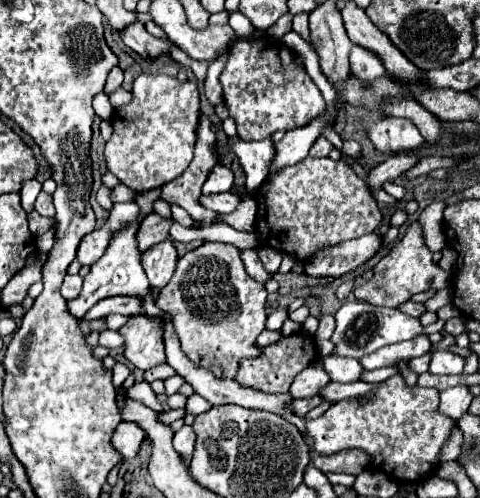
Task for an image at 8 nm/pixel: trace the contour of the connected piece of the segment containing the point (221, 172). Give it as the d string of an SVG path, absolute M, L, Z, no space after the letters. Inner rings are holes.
M218 164L218 168L214 168L214 170L208 174L208 178L206 178L204 186L202 186L202 194L208 196L208 194L228 192L228 190L232 188L232 184L234 184L232 172L230 172L226 166Z

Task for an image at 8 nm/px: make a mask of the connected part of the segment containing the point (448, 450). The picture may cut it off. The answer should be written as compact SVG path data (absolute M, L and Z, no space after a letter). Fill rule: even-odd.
M454 426L452 430L452 436L448 438L448 444L444 444L442 448L442 454L440 454L440 460L438 464L444 464L444 462L456 462L462 454L462 444L464 444L464 436L462 436L462 430L458 426Z

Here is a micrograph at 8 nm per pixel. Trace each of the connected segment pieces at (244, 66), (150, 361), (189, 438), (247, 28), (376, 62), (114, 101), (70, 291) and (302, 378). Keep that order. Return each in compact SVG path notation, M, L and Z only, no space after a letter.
M270 36L252 40L234 40L228 48L228 60L220 74L222 96L228 114L234 118L242 140L264 140L278 130L292 130L310 124L326 112L326 102L318 86L310 80L304 66L296 64L296 54Z
M136 314L118 332L124 336L124 358L134 368L148 370L166 360L162 318Z
M182 426L176 434L174 434L174 450L182 456L182 458L190 458L192 456L192 450L194 450L194 440L196 440L196 434L192 432L190 426Z
M240 12L229 13L228 24L235 31L237 37L248 36L255 31L248 18Z
M358 44L352 46L352 52L349 55L350 70L362 78L364 84L374 81L376 76L384 76L386 68L384 62L380 60L380 56L372 54L372 50L368 48L360 48Z
M120 88L120 90L116 90L116 92L110 94L110 104L112 104L112 108L120 108L120 106L124 106L128 100L132 100L132 94L126 92L124 88Z
M68 274L62 282L62 296L66 300L72 300L80 292L80 288L82 288L82 276L70 276Z
M316 356L316 360L312 360L312 364L308 368L304 368L304 372L296 374L296 380L292 382L290 394L294 398L312 398L324 386L328 386L328 382L330 382L330 376L324 372L322 356Z

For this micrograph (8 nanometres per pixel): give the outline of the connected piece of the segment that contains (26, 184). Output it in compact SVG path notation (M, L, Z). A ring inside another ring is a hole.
M24 180L24 182L22 182L20 196L22 196L22 208L24 208L26 212L32 210L34 200L36 200L36 196L40 194L40 190L42 190L42 184L40 184L38 180Z

